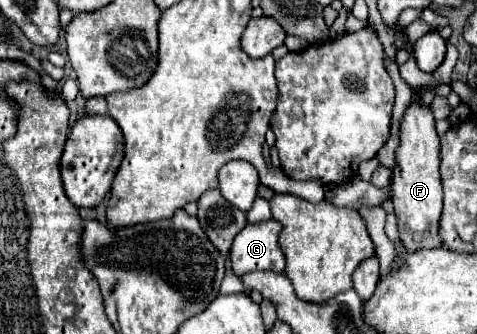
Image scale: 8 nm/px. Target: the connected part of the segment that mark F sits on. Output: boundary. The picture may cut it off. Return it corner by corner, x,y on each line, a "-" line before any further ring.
422,87
412,89
412,101
406,107
400,123
400,143
394,155
392,175
392,203
398,217
400,239
408,251
422,247
442,247
438,235
442,211
442,181
440,181
440,137
434,129
434,115
430,105
420,103

